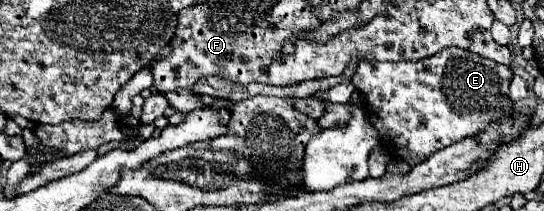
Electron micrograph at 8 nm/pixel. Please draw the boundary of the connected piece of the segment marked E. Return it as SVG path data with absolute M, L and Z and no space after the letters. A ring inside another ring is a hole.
M445 48L435 56L429 56L419 62L359 62L357 72L353 74L353 86L365 98L365 114L371 124L379 130L379 140L383 148L399 160L405 160L409 166L425 162L437 150L461 142L465 138L475 138L485 132L493 122L513 116L513 100L509 98L509 82L513 72L509 66L481 58L469 50Z

